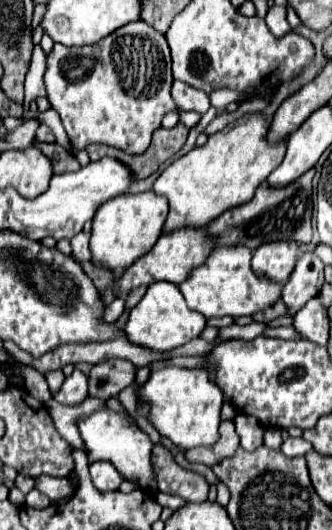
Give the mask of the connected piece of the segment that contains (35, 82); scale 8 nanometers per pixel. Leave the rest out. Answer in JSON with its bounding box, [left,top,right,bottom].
[23,45,47,111]

